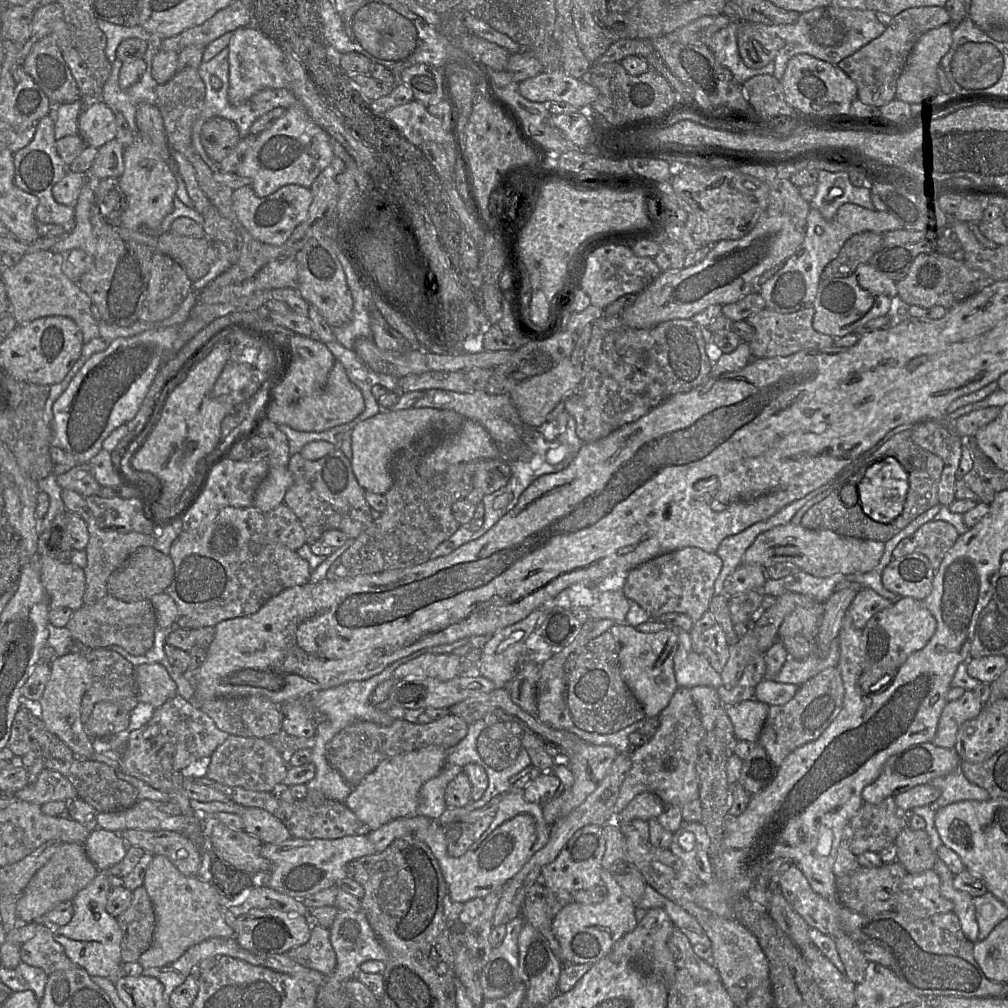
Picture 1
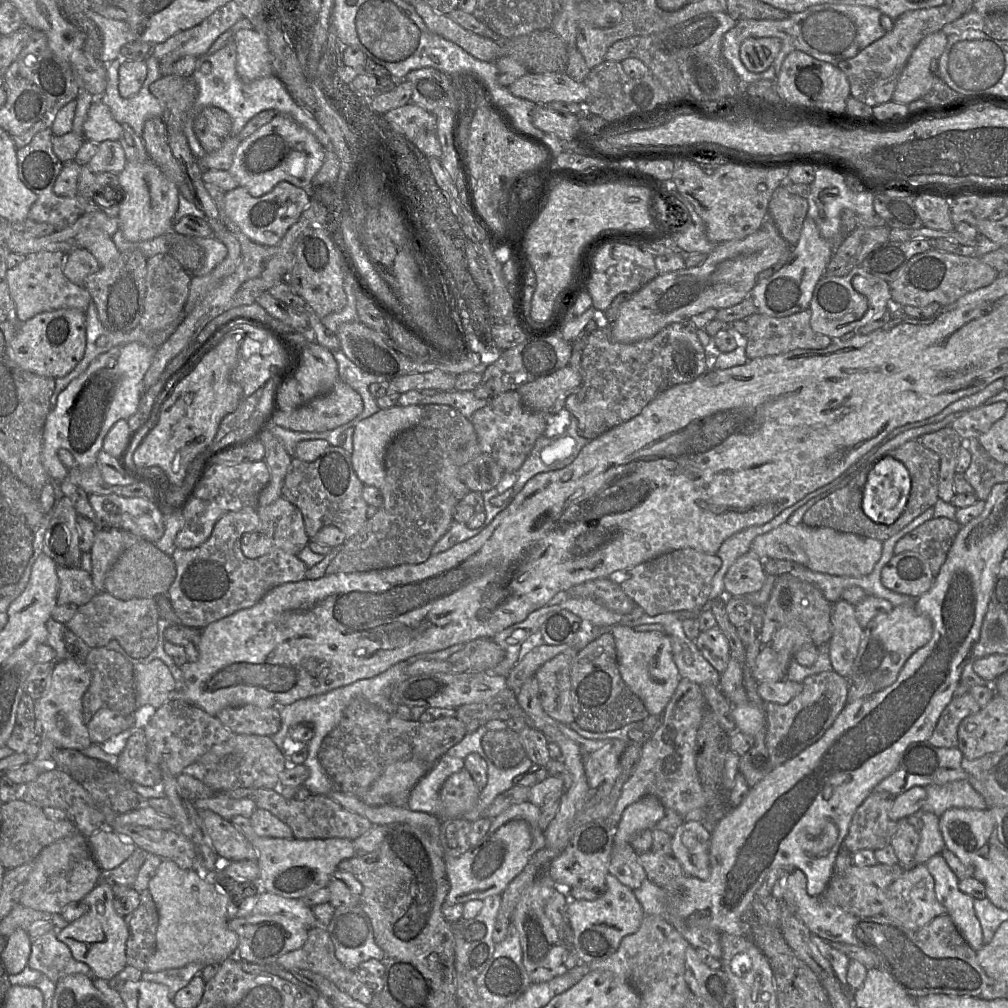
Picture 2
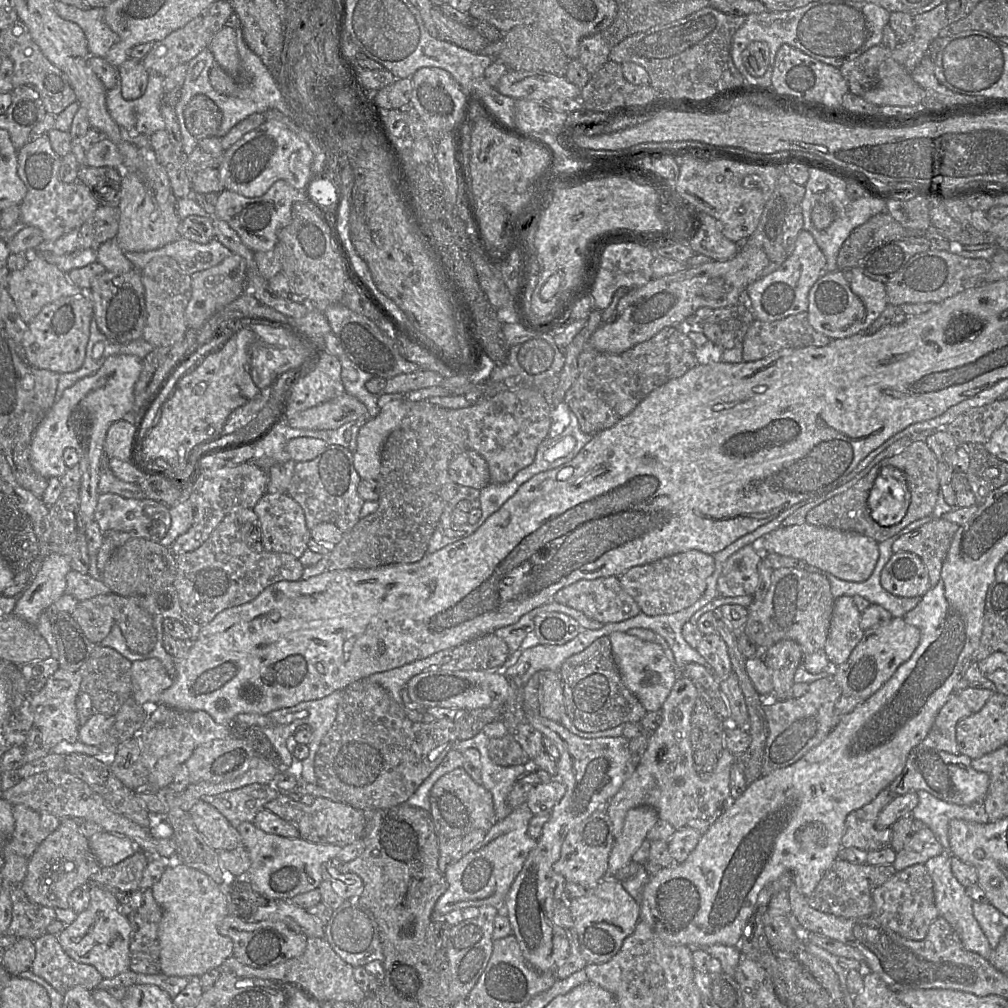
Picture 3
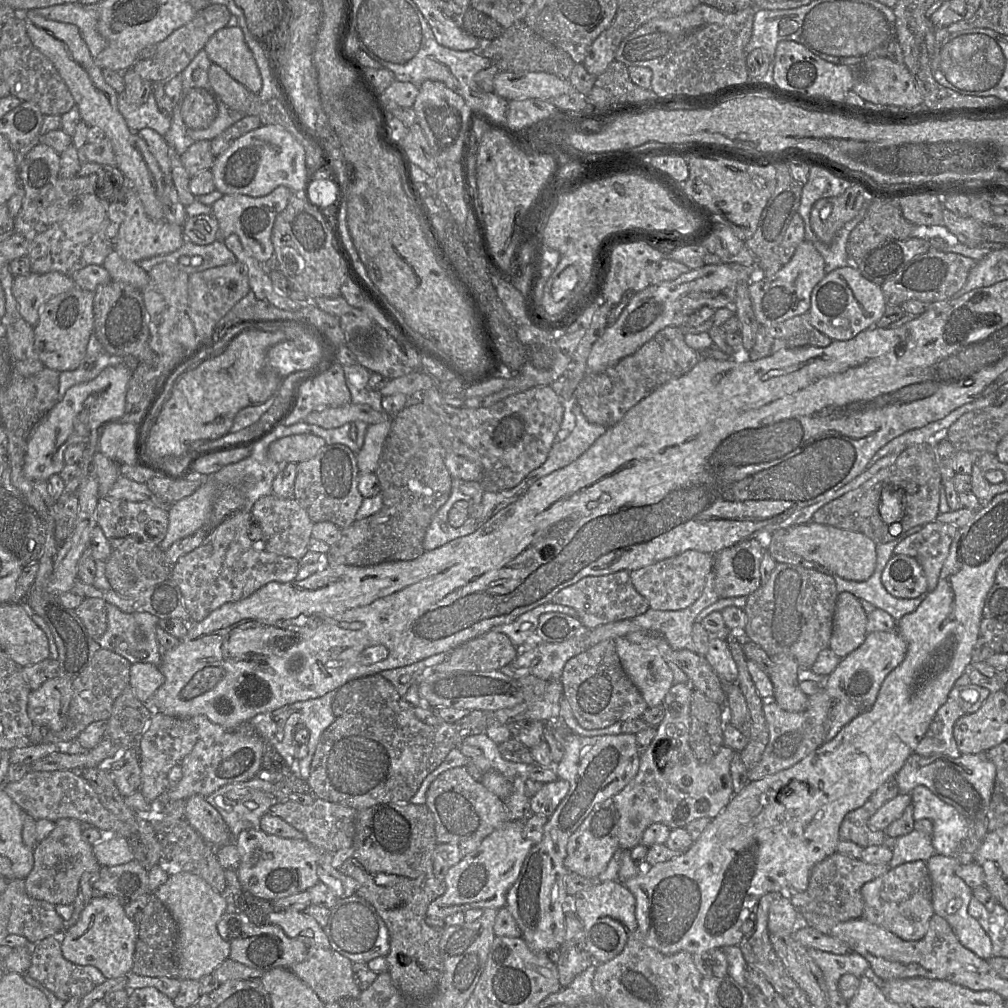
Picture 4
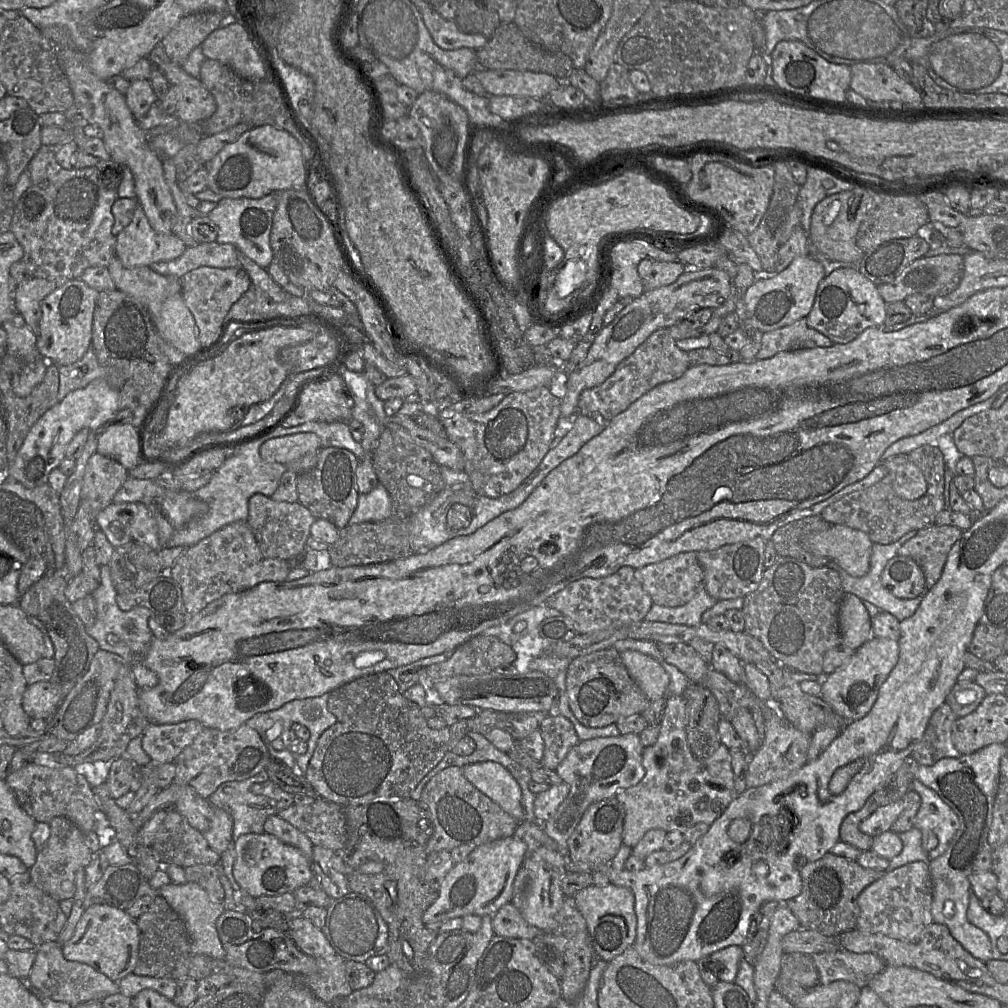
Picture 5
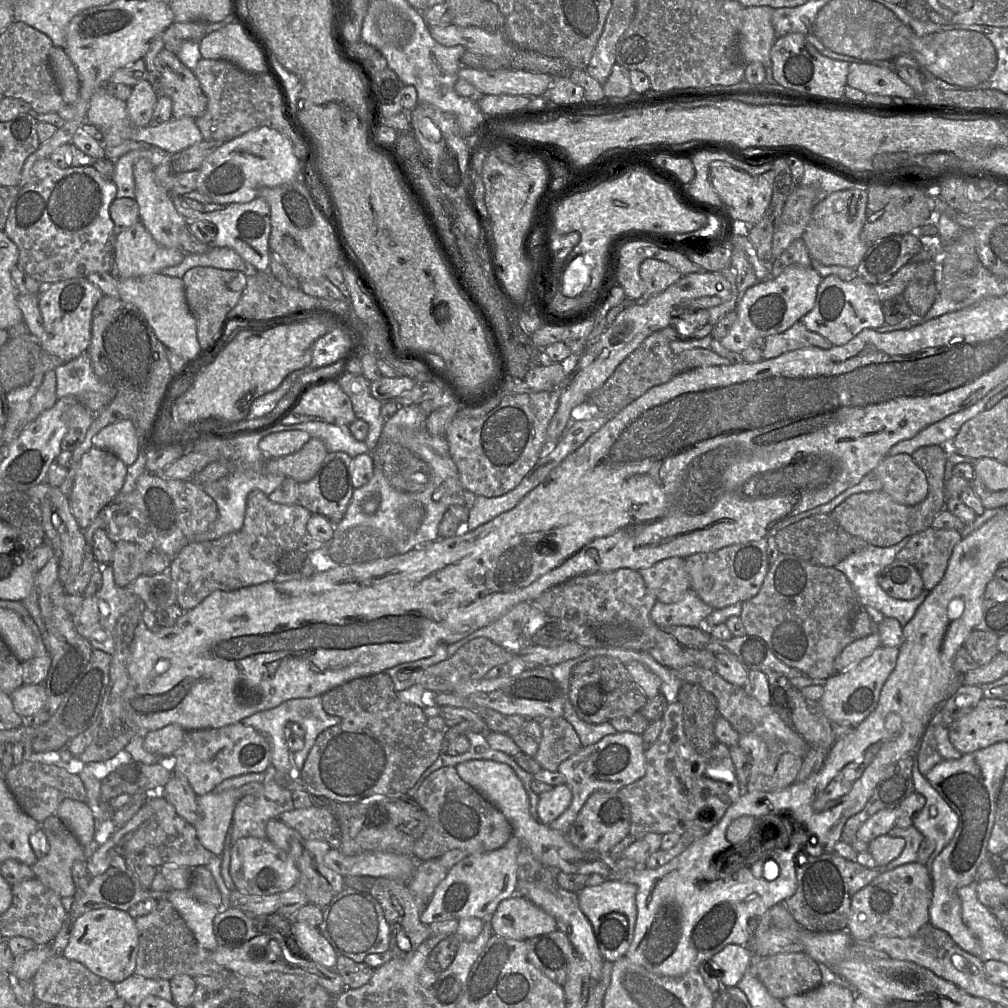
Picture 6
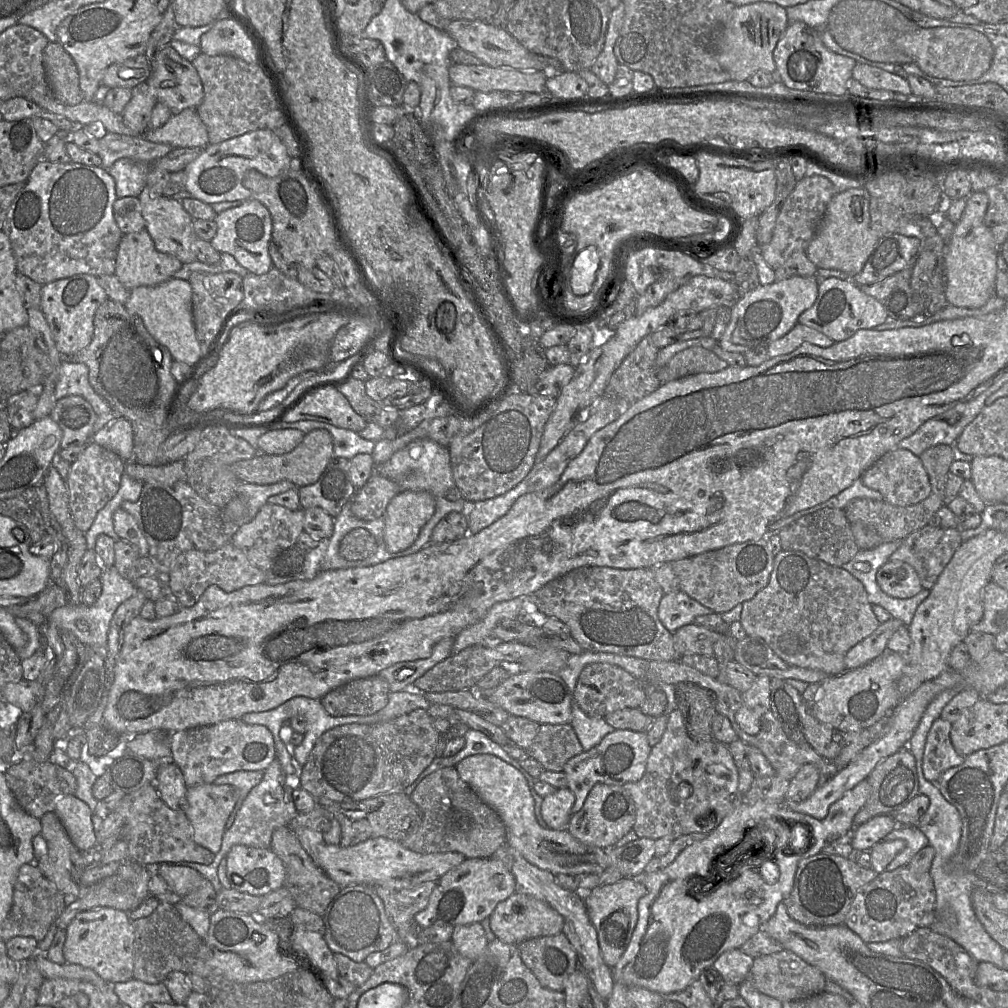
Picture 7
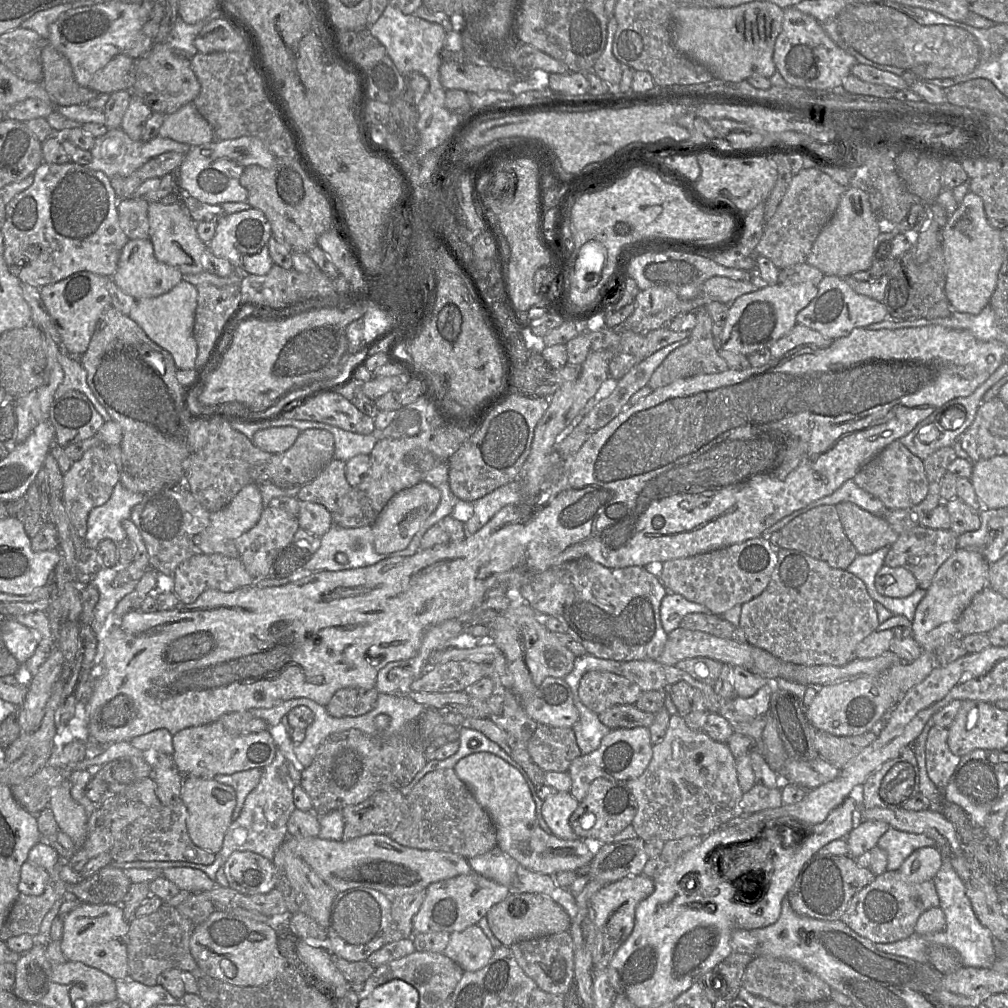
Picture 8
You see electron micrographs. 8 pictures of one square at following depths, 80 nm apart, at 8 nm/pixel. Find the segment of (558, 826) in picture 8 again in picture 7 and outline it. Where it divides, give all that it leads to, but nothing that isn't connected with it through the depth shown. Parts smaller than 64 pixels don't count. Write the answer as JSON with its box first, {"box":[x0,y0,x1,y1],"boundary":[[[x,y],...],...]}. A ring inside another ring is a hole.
{"box":[541,787,575,830],"boundary":[[[568,787],[543,797],[541,816],[546,826],[553,830],[567,830],[574,802],[575,796]]]}

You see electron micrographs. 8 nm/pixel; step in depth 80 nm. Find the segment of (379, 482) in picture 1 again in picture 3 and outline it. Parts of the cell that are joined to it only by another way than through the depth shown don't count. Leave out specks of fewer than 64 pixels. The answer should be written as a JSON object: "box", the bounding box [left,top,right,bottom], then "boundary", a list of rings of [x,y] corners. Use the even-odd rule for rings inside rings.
{"box":[353,398,413,479],"boundary":[[[403,398],[402,402],[382,408],[376,417],[359,429],[353,464],[361,479],[378,479],[384,443],[390,433],[398,428],[412,406],[413,402]]]}

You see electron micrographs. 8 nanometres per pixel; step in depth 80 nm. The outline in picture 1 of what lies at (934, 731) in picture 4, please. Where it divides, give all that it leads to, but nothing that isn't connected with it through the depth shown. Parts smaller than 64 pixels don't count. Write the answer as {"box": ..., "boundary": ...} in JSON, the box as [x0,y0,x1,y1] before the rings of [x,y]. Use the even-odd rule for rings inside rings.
{"box":[932,690,983,749],"boundary":[[[968,690],[959,699],[947,702],[941,712],[932,743],[937,747],[954,749],[959,728],[964,722],[976,717],[983,707],[973,691]]]}

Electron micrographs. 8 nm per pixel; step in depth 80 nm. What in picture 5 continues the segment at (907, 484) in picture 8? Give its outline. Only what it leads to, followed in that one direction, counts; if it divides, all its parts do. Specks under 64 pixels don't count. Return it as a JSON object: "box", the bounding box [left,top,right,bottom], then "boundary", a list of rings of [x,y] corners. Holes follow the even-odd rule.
{"box":[882,454,927,500],"boundary":[[[900,454],[882,462],[890,475],[895,493],[905,500],[916,500],[927,491],[927,482],[921,470],[907,455]]]}

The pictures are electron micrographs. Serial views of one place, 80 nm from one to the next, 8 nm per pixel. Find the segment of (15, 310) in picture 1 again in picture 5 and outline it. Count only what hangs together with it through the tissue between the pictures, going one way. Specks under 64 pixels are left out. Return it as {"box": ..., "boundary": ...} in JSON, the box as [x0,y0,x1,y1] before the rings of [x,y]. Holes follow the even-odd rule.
{"box":[13,277,62,337],"boundary":[[[32,277],[17,284],[14,289],[13,300],[15,308],[22,315],[36,337],[41,319],[41,302],[62,284],[44,278]]]}

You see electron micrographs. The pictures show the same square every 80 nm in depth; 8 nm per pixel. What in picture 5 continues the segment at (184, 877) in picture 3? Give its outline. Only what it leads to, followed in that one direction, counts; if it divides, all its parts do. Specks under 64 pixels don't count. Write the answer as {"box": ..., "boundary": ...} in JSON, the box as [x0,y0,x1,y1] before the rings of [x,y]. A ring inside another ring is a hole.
{"box":[158,881,226,960],"boundary":[[[187,881],[184,884],[169,883],[162,886],[158,891],[159,895],[165,898],[173,910],[183,919],[191,939],[192,952],[218,960],[225,959],[226,953],[216,929],[216,920],[225,911],[224,905],[210,900],[207,892],[195,882]]]}

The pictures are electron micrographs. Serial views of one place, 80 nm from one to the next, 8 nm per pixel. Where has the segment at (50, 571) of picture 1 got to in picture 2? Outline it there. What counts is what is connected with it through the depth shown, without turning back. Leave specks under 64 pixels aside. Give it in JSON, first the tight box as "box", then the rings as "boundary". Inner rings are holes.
{"box":[56,565,97,606],"boundary":[[[58,565],[56,571],[59,579],[57,605],[72,603],[82,606],[97,594],[91,575],[82,568],[64,568]]]}

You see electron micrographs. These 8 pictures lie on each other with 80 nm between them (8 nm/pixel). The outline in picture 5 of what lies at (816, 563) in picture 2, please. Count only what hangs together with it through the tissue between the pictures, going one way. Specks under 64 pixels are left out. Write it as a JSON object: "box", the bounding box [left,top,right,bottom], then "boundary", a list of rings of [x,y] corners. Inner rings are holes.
{"box":[803,525,872,577],"boundary":[[[831,525],[825,531],[803,536],[805,550],[829,558],[853,577],[868,573],[872,545],[866,533],[844,525]]]}

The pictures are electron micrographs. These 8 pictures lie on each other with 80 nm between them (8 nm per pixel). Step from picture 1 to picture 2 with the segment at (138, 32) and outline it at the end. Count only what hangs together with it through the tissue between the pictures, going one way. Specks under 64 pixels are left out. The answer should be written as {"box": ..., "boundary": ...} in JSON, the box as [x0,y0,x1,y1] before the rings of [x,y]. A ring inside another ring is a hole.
{"box":[89,9,136,62],"boundary":[[[92,9],[89,10],[89,17],[99,27],[103,36],[100,57],[103,62],[111,62],[117,59],[121,47],[136,40],[136,35],[126,21],[106,18]]]}

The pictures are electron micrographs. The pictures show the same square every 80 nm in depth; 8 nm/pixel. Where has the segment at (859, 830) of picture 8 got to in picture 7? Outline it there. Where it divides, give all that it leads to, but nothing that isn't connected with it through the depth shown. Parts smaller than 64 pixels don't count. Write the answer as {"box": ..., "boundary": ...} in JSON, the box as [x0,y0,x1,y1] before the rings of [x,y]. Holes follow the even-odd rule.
{"box":[849,814,898,852],"boundary":[[[882,814],[857,825],[849,835],[849,843],[857,852],[870,851],[898,826],[894,816]]]}

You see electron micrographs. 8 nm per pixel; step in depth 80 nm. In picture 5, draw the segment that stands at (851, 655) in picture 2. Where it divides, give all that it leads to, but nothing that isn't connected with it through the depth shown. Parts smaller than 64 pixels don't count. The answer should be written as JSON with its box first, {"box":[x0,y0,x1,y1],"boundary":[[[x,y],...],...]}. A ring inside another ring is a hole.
{"box":[838,594,872,650],"boundary":[[[854,594],[844,595],[838,613],[841,645],[857,650],[872,637],[871,617],[863,601]]]}

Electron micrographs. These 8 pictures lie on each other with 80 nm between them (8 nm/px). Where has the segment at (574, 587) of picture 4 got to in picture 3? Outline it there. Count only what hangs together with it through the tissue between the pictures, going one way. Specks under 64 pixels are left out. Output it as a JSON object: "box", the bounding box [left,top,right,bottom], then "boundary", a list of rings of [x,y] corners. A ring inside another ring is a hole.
{"box":[553,576,641,624],"boundary":[[[617,576],[579,580],[559,590],[553,600],[579,610],[590,619],[603,624],[620,622],[641,612],[639,605],[622,588]]]}

